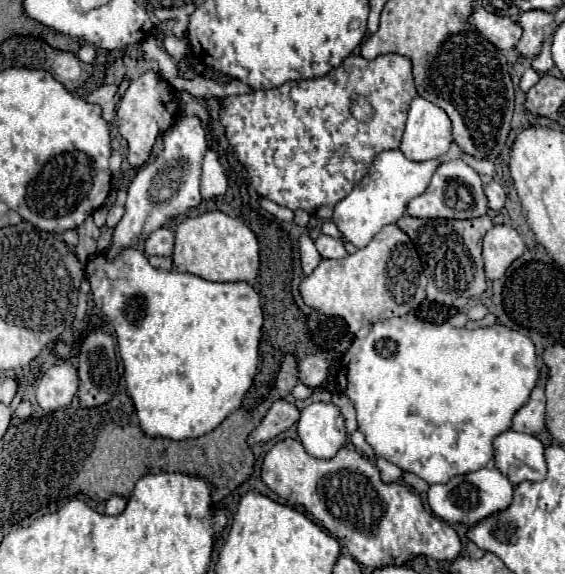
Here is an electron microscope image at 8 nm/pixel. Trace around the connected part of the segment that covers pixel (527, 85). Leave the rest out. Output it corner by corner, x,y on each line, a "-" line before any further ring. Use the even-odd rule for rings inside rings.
528,68
528,70
524,72
522,80
520,80
520,90
522,90
522,92
528,92
528,90
538,82
538,80
540,80
540,74
534,72
532,68

